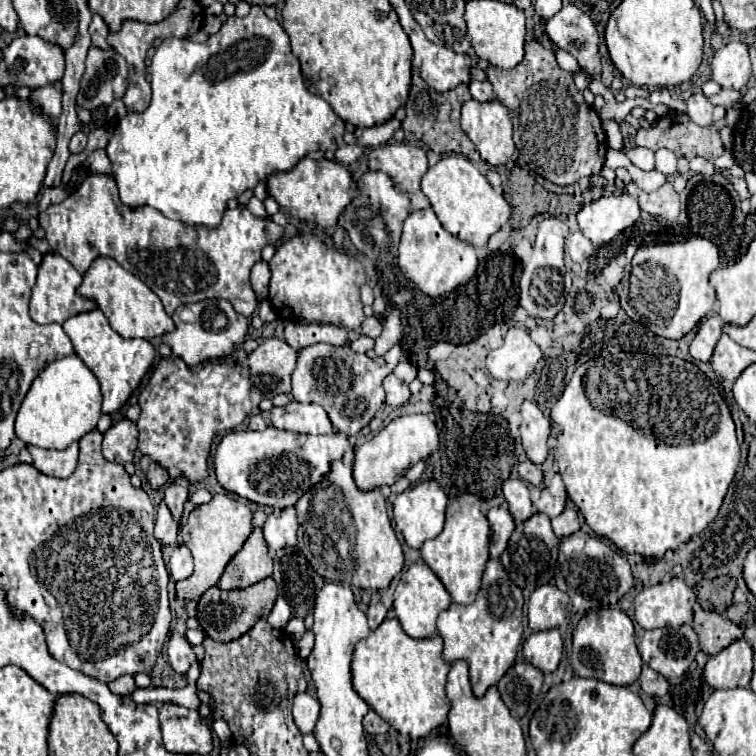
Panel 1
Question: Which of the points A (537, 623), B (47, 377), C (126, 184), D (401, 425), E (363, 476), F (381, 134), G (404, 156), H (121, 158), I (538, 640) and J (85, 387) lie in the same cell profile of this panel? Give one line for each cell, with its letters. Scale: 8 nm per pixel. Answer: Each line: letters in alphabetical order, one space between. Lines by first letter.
A
B J
C H
D E
F
G
I

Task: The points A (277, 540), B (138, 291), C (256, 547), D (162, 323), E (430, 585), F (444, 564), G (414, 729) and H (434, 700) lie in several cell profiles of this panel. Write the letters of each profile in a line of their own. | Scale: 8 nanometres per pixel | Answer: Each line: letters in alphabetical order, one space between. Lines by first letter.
A
B D
C
E
F
G H

